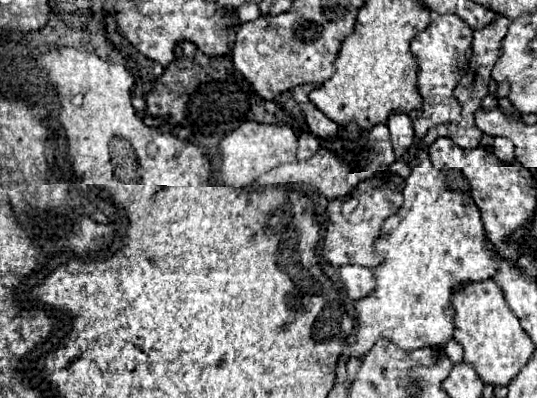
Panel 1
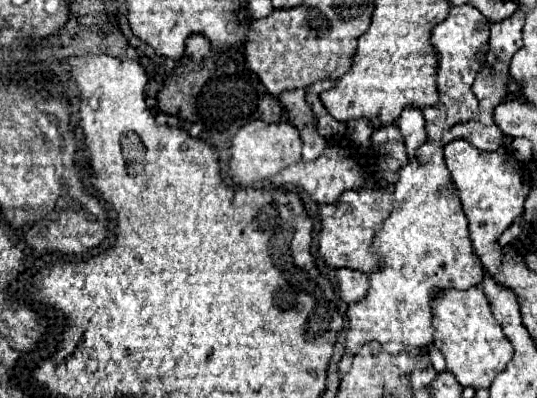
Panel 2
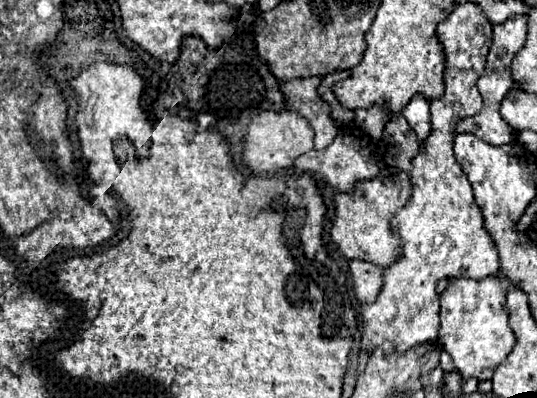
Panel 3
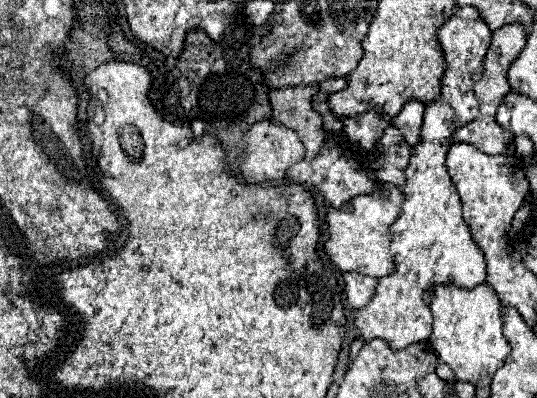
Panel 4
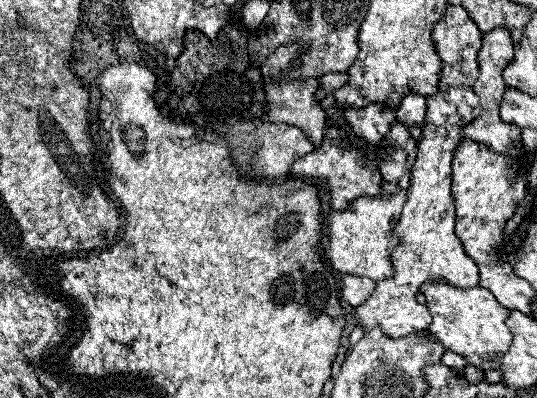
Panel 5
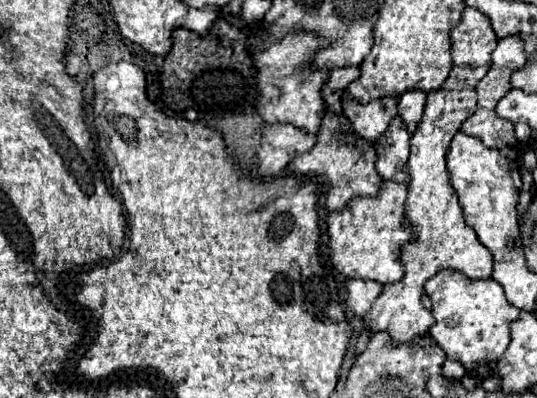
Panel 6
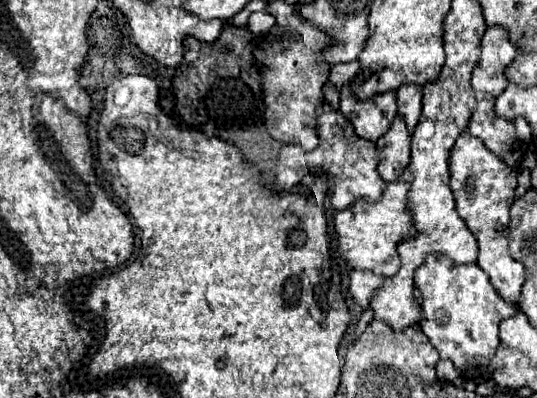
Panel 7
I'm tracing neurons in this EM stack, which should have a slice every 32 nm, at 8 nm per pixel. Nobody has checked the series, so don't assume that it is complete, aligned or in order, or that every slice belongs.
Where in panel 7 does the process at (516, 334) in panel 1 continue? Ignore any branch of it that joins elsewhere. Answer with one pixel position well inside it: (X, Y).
(461, 312)

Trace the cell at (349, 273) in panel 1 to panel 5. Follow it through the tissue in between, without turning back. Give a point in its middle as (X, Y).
(357, 288)

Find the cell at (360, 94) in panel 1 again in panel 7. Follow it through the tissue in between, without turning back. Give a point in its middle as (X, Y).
(406, 28)

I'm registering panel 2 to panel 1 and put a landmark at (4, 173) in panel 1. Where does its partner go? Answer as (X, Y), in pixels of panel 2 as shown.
(19, 168)

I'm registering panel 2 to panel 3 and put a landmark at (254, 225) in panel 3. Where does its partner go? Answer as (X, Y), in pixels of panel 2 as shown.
(244, 237)

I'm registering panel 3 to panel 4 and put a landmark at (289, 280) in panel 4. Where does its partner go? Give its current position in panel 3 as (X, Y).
(299, 271)

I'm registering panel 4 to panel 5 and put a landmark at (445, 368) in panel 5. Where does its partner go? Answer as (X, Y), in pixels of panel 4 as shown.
(440, 382)

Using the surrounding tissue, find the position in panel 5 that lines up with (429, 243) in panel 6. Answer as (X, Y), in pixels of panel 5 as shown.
(421, 250)

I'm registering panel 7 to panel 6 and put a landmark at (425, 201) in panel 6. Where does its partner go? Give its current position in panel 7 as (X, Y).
(421, 197)

